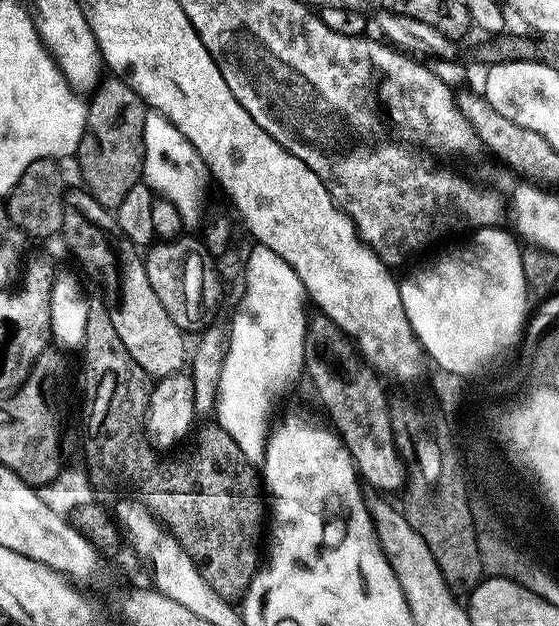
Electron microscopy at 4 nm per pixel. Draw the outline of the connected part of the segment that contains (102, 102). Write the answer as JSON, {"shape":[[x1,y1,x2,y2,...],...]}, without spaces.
{"shape":[[116,76,106,77,103,82,103,87,98,89,92,95,92,98,93,103,90,101,87,106,85,131,81,137,81,143,77,145,75,161,81,165,81,172,89,184,94,198,101,205,105,206,103,208,116,208,123,200,123,196,127,196,127,192,131,192,131,188,135,188,135,184,142,181,145,173,143,128,145,127,147,107,144,100,128,84]]}

